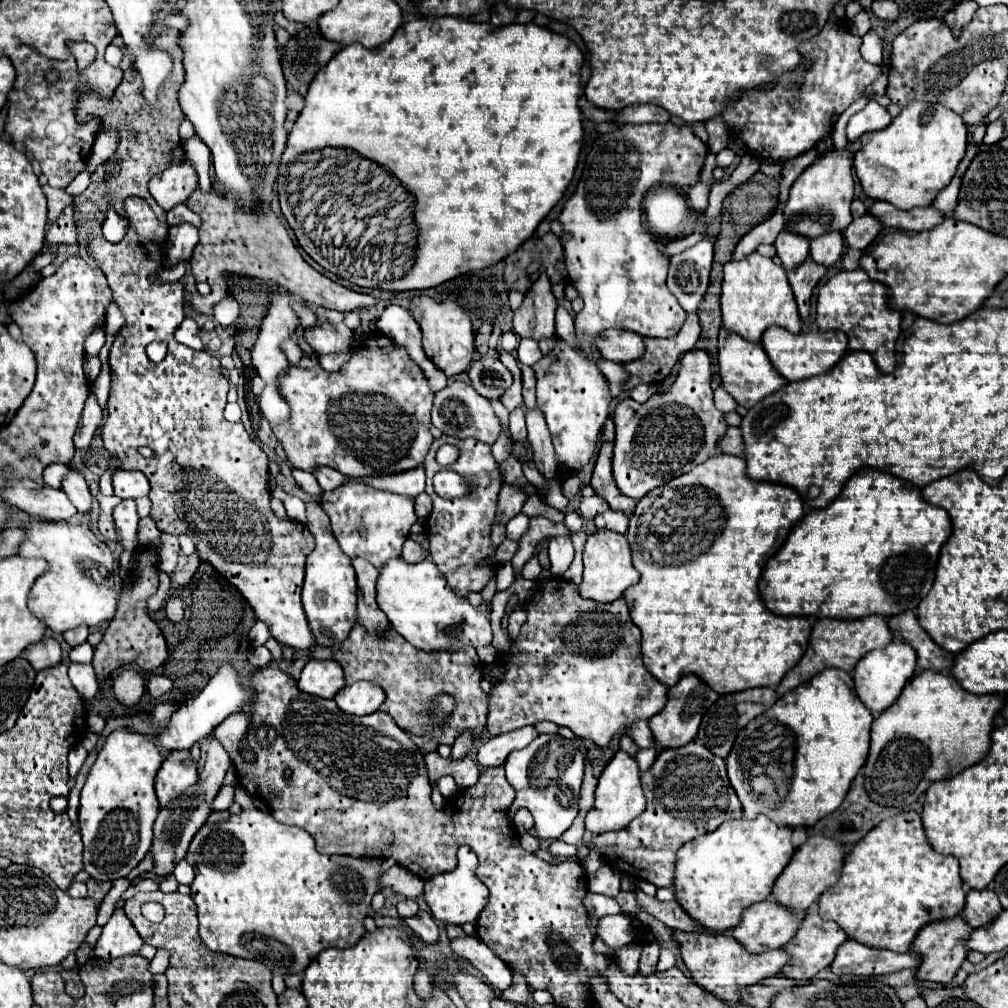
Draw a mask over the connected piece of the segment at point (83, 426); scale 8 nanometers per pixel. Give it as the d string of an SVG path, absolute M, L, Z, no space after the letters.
M90 390L88 400L84 404L84 412L82 412L80 424L78 424L78 430L74 434L74 446L76 448L88 448L92 436L100 428L100 422L102 422L102 408L100 408L94 392Z

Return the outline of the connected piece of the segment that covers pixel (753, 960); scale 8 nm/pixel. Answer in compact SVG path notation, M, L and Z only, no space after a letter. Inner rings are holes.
M676 930L672 938L680 944L680 958L688 968L690 976L694 978L694 982L728 1004L740 1004L738 992L742 988L758 984L758 980L764 980L766 976L780 976L782 968L790 958L782 948L762 954L748 954L746 950L742 950L742 944L738 944L730 934L704 934L704 932L686 934Z

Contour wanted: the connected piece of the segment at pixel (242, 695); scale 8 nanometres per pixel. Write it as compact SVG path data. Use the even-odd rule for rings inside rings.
M224 664L218 674L206 684L206 688L198 694L198 698L194 700L188 700L186 704L182 704L174 714L172 718L168 720L168 724L158 732L154 740L156 746L160 748L166 748L166 750L182 750L182 748L192 748L194 742L202 740L204 736L212 734L214 728L224 720L228 718L230 714L238 712L240 708L244 708L246 704L250 704L252 700L252 692L250 690L244 690L240 686L240 676L238 672L234 670L232 664Z

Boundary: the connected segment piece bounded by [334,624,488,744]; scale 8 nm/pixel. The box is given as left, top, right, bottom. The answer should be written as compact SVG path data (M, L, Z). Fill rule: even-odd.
M356 624L350 636L342 642L342 646L334 650L334 660L344 668L346 684L354 684L358 680L370 680L376 682L386 692L386 700L382 702L380 710L390 714L402 730L414 736L428 734L438 744L454 744L454 740L462 732L470 732L474 740L482 736L488 704L486 704L486 694L480 690L482 664L472 646L464 646L464 650L424 652L408 644L392 628L388 628L384 636L378 636L366 632L364 626ZM440 694L450 694L456 706L448 718L450 722L434 724L430 722L430 714L434 710L432 700Z

